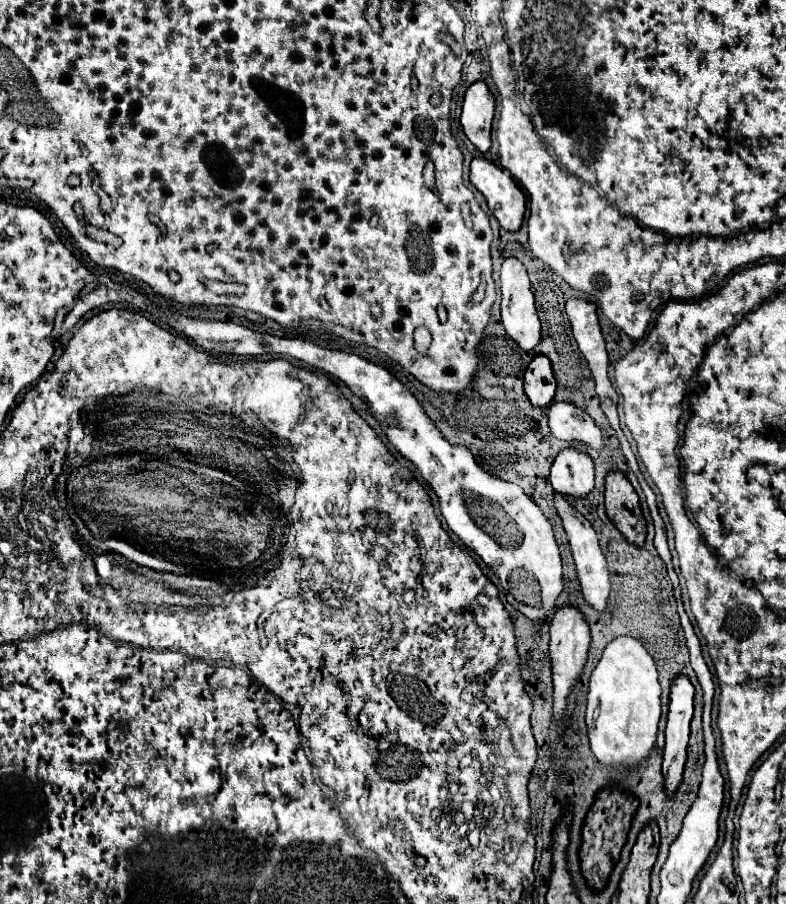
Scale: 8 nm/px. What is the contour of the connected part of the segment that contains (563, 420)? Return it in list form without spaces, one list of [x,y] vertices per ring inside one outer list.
[[[554,401],[546,409],[550,433],[562,441],[582,441],[594,451],[602,449],[602,431],[596,427],[592,417],[566,401]]]

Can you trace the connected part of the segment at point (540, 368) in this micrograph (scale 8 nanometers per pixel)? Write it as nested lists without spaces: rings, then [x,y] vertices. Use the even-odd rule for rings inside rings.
[[[536,355],[524,373],[524,391],[534,407],[544,407],[554,399],[556,379],[548,357]]]

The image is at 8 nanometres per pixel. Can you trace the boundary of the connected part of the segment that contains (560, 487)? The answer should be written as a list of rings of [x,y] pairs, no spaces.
[[[566,447],[550,469],[552,487],[566,497],[586,497],[594,489],[594,463],[588,453]]]

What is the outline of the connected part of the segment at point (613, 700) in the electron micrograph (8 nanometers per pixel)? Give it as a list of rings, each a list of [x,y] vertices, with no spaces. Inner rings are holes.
[[[616,637],[606,645],[588,685],[586,725],[594,755],[606,765],[620,763],[622,769],[640,763],[656,743],[660,719],[660,683],[654,659],[638,639]]]

